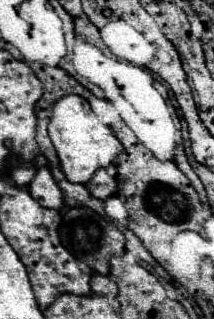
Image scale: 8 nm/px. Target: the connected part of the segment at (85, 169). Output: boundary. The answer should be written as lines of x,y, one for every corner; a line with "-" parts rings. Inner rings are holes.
66,95
54,103
48,135
56,149
60,169
70,183
88,183
98,167
108,167
112,159
122,151
122,143
110,133
108,127
98,123
88,101
80,95

